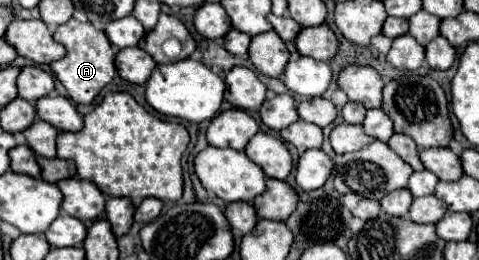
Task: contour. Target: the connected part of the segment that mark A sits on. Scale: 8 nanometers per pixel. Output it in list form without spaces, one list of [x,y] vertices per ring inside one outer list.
[[[71,18],[67,24],[61,24],[55,30],[55,40],[61,42],[67,48],[65,58],[51,64],[55,76],[61,80],[61,84],[67,88],[69,96],[77,104],[91,104],[95,96],[113,80],[115,76],[115,50],[109,44],[109,38],[105,32],[97,30],[93,24],[83,24],[75,18]]]

